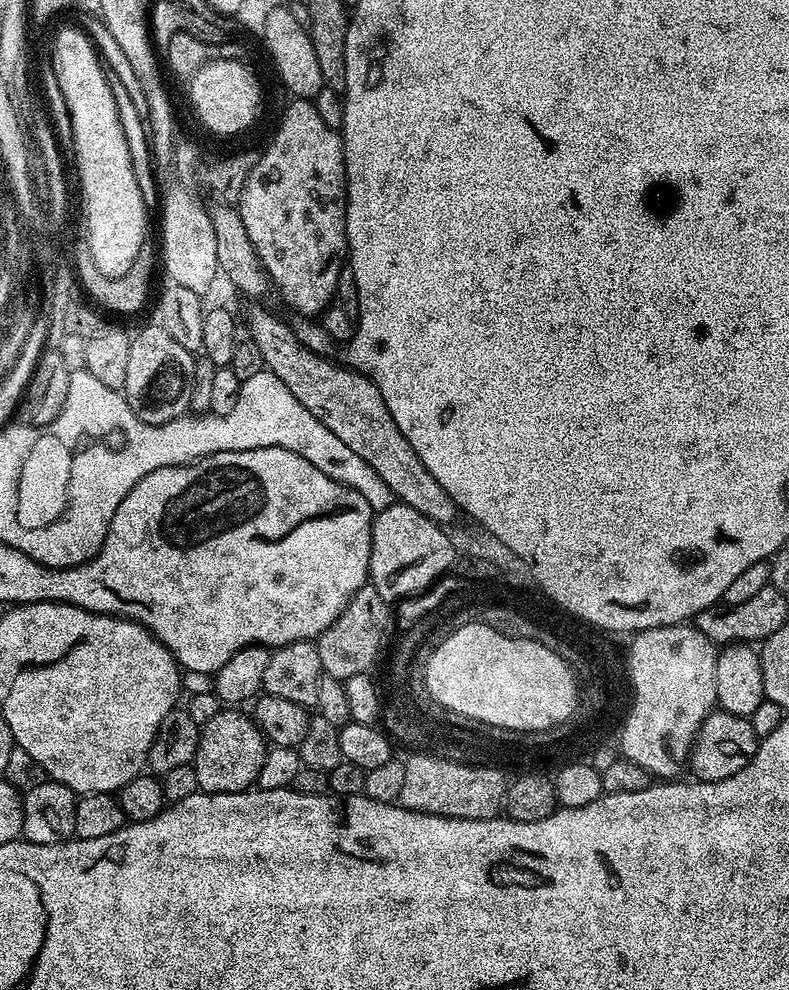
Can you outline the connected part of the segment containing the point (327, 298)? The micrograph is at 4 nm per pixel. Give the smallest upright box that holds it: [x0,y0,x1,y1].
[238,98,348,317]

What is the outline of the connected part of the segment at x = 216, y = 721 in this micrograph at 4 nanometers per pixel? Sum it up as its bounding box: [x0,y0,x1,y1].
[194,710,266,792]

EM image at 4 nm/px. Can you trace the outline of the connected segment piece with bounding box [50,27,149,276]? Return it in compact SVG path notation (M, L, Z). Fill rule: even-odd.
M64 28L57 34L56 49L51 49L50 55L54 62L58 86L61 88L62 95L67 96L68 105L74 117L76 148L80 148L82 182L84 183L84 192L88 192L90 202L90 246L94 249L95 271L107 276L121 276L130 270L130 266L134 266L136 260L141 259L143 252L140 251L144 248L144 235L148 232L149 209L142 198L142 190L138 188L138 178L134 176L134 166L126 144L126 134L118 116L112 88L108 84L108 73L96 48L90 42L85 43L84 48L84 84L76 84L77 29L73 28Z

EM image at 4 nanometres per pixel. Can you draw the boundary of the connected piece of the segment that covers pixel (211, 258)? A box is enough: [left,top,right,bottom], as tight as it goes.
[162,187,219,296]

